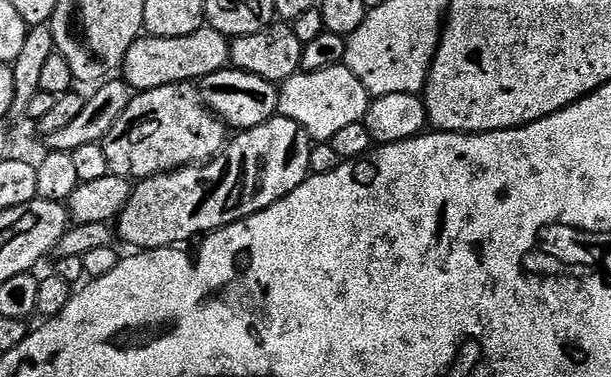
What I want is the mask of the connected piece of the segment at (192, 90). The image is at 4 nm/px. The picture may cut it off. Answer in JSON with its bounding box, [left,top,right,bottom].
[101,82,227,180]

